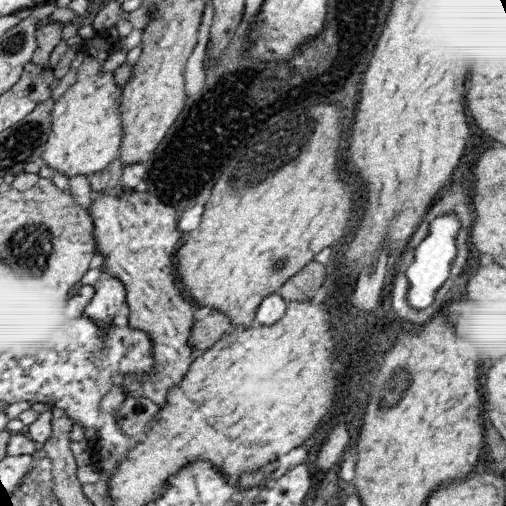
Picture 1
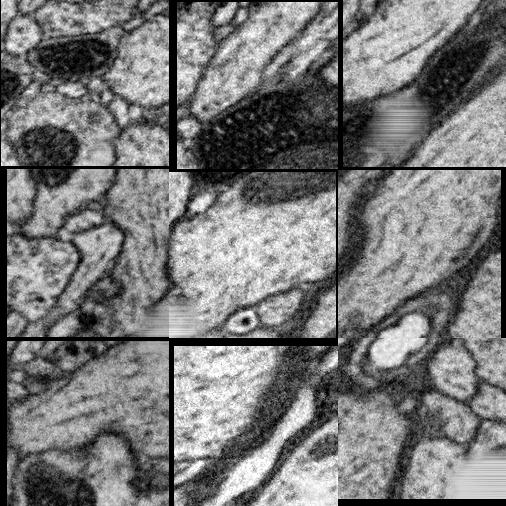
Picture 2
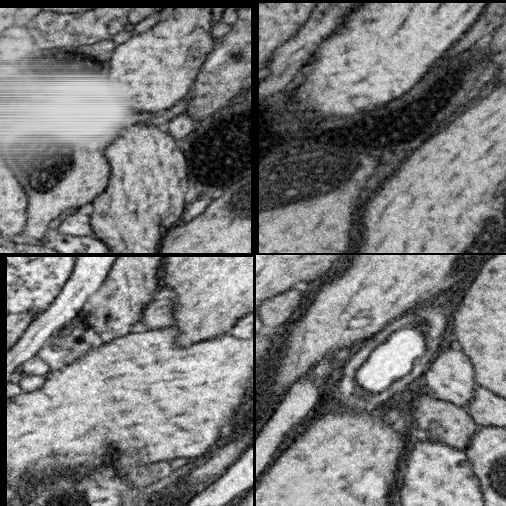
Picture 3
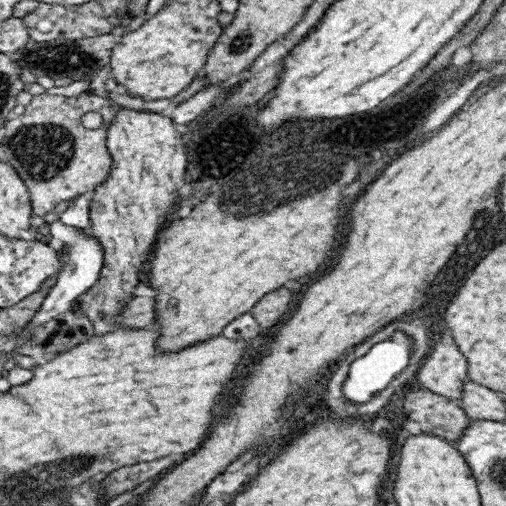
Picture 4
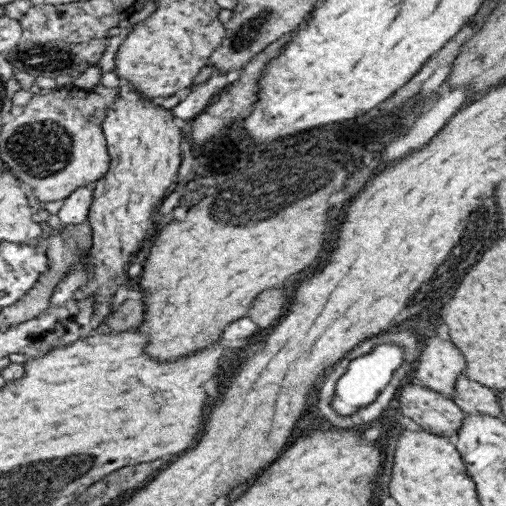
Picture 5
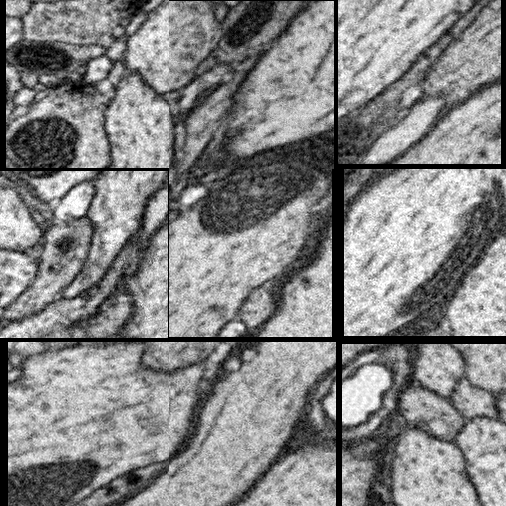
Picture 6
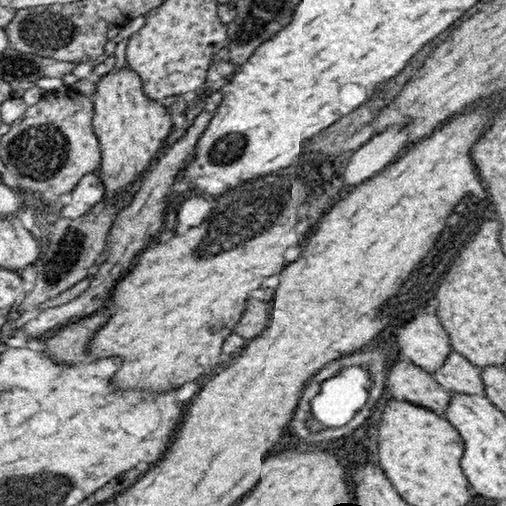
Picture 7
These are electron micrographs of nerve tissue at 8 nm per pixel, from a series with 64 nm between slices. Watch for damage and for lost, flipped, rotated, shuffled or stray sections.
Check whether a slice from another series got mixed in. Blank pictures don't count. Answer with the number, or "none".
none

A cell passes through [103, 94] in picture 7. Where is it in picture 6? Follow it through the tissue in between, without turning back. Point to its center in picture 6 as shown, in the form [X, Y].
[145, 134]

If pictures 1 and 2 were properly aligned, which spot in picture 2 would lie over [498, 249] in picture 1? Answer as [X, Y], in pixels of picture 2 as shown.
[478, 341]

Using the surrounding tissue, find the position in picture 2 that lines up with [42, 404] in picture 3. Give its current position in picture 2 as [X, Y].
[43, 404]

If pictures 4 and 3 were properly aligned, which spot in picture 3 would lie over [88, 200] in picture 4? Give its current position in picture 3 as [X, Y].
[86, 207]

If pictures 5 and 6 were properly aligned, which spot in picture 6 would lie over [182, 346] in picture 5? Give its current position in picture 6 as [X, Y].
[180, 350]

